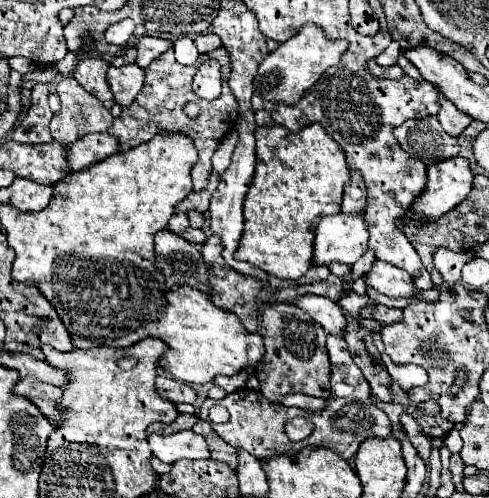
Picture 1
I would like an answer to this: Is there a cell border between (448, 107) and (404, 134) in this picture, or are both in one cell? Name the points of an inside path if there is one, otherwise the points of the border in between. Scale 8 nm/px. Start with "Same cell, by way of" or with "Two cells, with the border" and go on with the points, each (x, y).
Two cells, with the border (437, 117), (440, 121), (440, 124), (442, 125), (442, 128), (444, 128), (444, 130), (448, 134), (450, 134), (450, 136), (457, 137)

